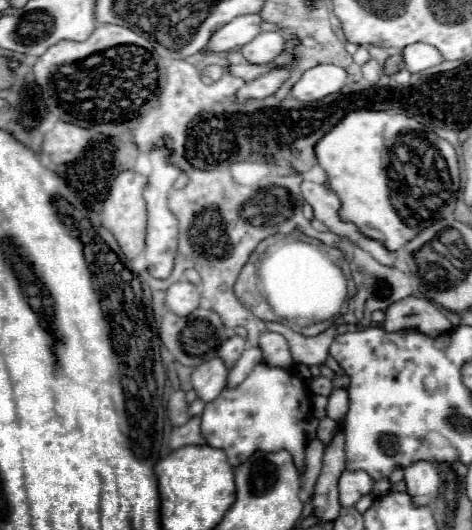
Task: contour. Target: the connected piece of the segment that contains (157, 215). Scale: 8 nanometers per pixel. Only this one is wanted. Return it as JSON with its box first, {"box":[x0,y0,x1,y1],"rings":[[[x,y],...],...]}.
{"box":[145,148,181,280],"rings":[[[157,148],[149,154],[151,162],[153,162],[153,172],[149,174],[149,184],[145,188],[145,202],[147,202],[147,242],[145,242],[145,260],[147,260],[147,272],[159,280],[169,278],[173,264],[175,264],[175,256],[177,256],[177,234],[179,234],[179,224],[175,214],[169,210],[167,206],[167,192],[171,190],[173,182],[177,180],[177,176],[181,174],[179,168],[169,166],[167,162],[167,152],[163,148]]]}

